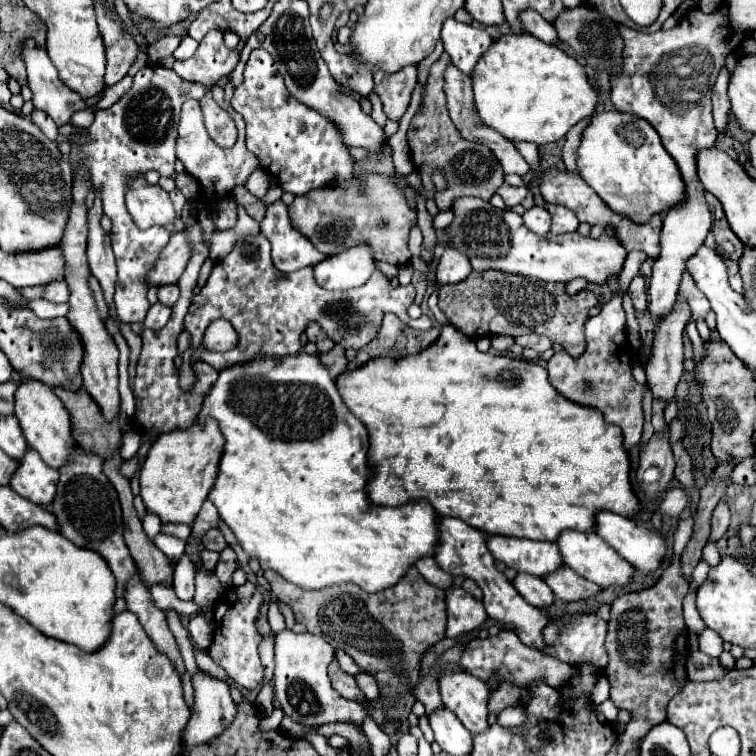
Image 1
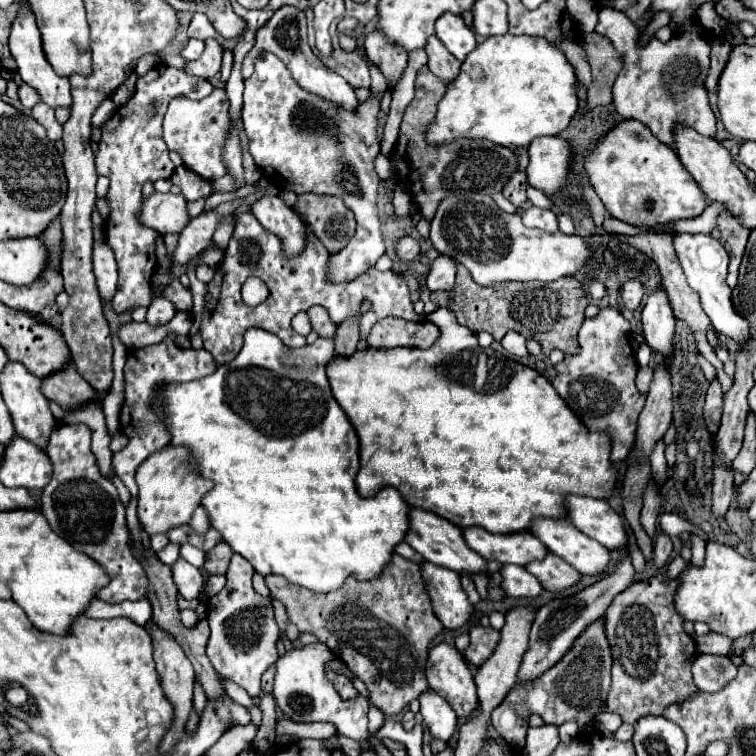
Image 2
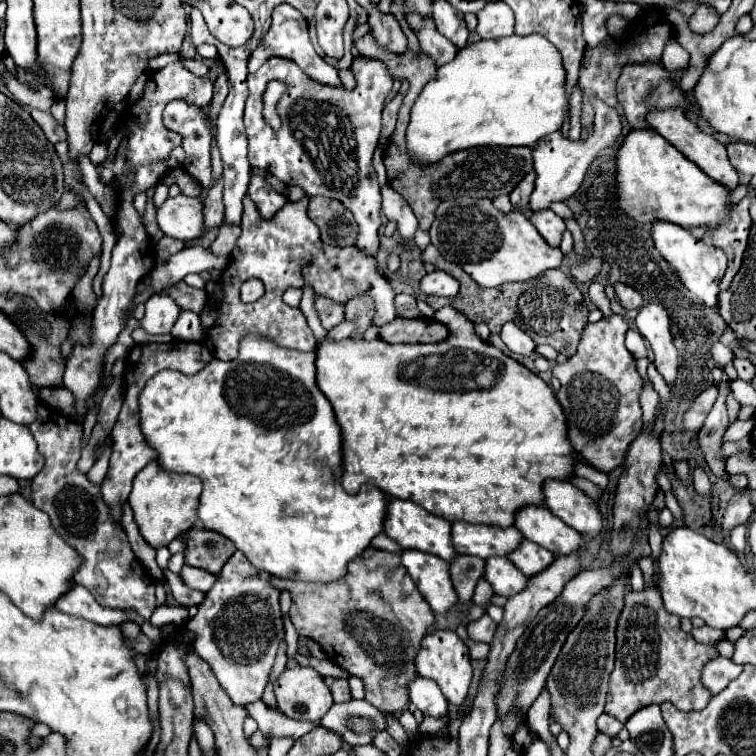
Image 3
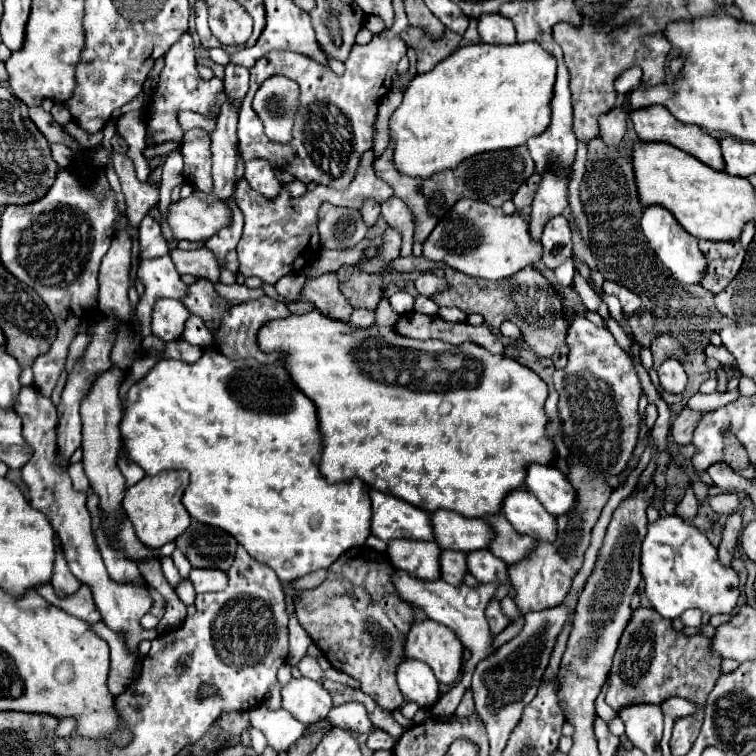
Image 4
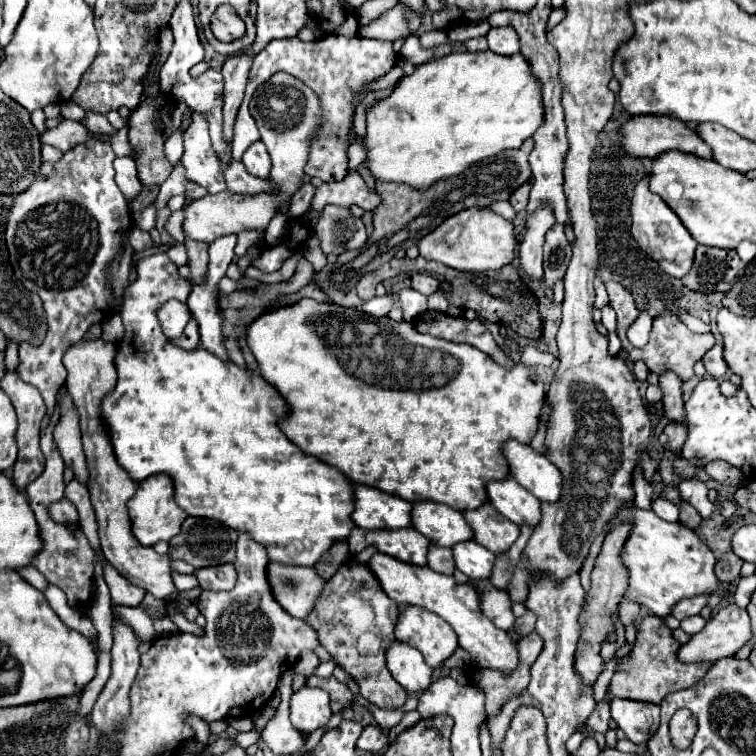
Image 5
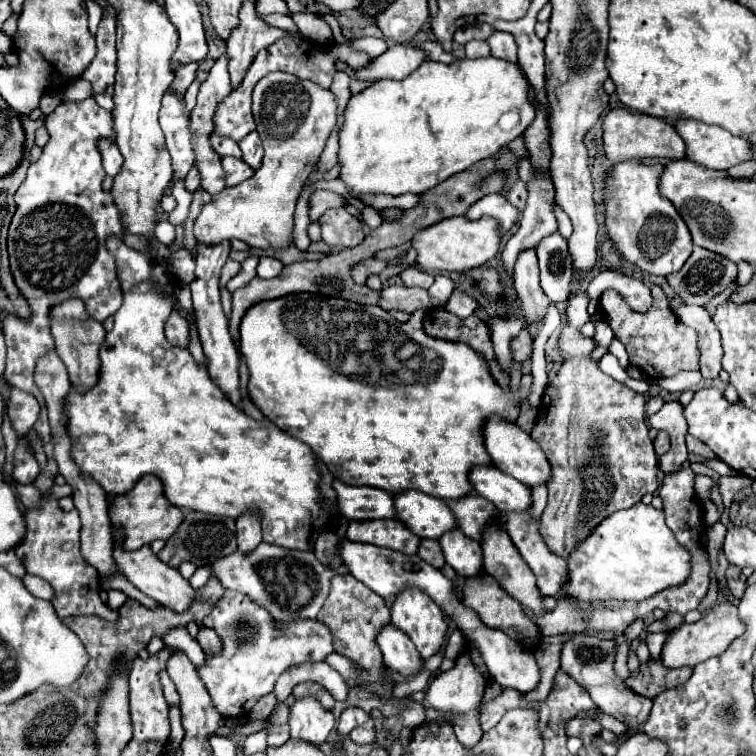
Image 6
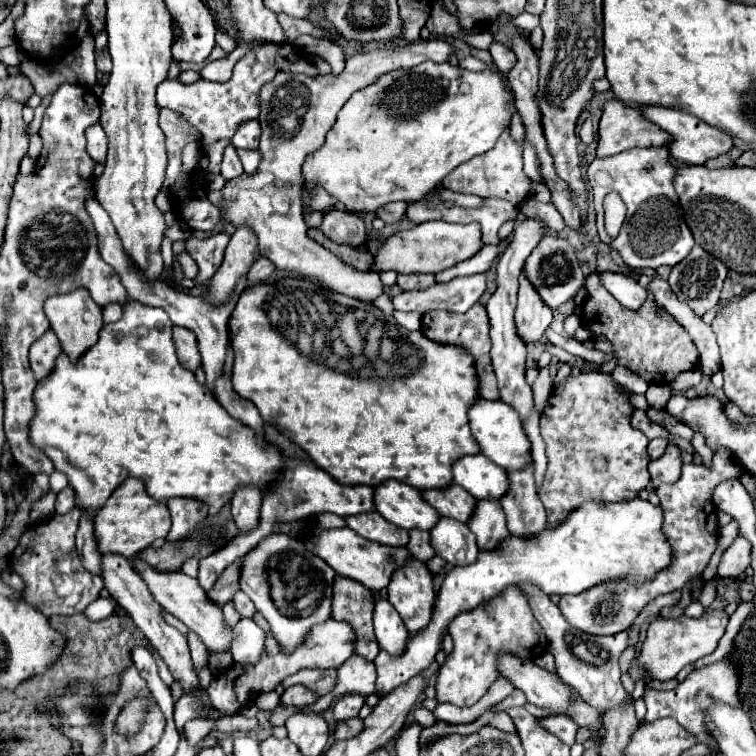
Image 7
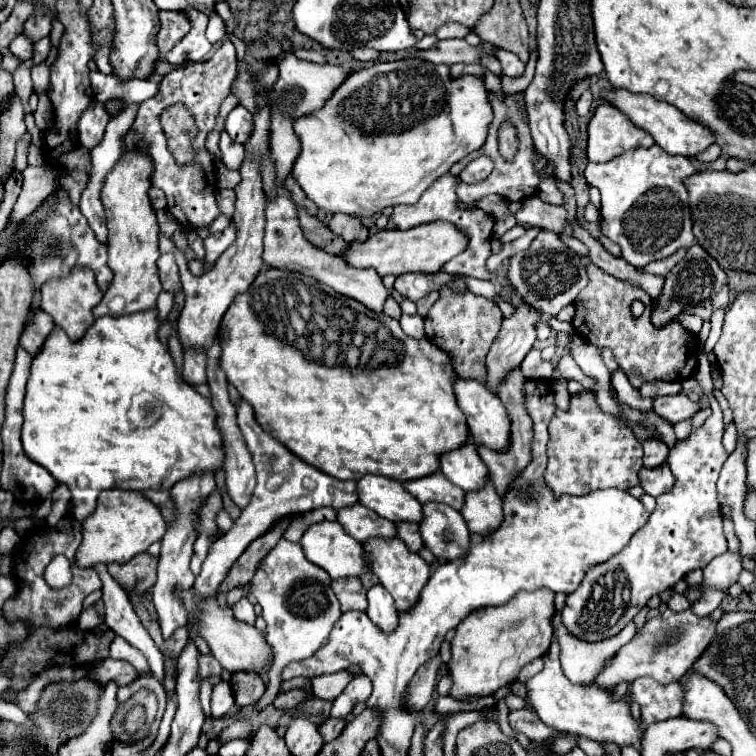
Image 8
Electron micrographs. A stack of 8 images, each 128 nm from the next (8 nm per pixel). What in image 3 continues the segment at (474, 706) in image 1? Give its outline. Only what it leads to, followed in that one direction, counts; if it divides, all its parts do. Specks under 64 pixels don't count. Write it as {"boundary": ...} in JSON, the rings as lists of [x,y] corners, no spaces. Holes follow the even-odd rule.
{"boundary":[[[454,630],[428,632],[420,642],[420,650],[418,650],[414,662],[416,662],[416,672],[424,678],[432,678],[440,686],[440,690],[444,692],[448,702],[452,702],[454,706],[462,706],[462,702],[468,694],[470,680],[472,680],[472,666],[470,666],[468,648]]]}

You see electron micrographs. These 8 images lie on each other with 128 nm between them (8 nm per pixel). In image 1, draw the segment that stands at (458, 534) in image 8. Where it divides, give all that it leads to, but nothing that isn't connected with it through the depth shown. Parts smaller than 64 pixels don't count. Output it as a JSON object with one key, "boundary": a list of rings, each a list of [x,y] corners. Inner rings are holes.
{"boundary":[[[518,572],[512,584],[520,592],[520,596],[536,608],[546,608],[554,602],[552,590],[548,588],[548,584],[544,584],[542,578],[536,578],[536,576],[526,574],[526,572]]]}

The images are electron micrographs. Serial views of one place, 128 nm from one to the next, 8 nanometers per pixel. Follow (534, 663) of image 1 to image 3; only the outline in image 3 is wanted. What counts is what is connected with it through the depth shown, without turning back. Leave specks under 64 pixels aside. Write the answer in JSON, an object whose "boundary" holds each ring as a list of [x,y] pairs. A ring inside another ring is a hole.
{"boundary":[[[482,614],[480,620],[476,620],[468,626],[468,634],[476,642],[490,642],[494,638],[496,628],[498,628],[498,624],[488,614]]]}

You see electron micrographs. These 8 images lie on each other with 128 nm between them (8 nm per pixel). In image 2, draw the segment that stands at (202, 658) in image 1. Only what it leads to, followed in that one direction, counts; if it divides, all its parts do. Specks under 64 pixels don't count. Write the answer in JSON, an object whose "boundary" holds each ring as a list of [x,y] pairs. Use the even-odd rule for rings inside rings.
{"boundary":[[[224,680],[224,686],[226,686],[226,694],[228,694],[234,702],[238,702],[238,704],[242,704],[242,706],[246,706],[246,708],[252,708],[252,706],[254,706],[254,700],[252,700],[240,686],[234,686],[234,684],[228,682],[228,680]]]}

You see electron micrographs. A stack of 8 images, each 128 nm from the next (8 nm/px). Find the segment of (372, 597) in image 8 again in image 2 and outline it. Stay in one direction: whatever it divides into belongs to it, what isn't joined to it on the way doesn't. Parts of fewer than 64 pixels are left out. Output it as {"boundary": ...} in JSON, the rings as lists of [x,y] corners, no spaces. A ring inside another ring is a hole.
{"boundary":[[[434,690],[420,694],[418,700],[420,700],[420,714],[424,716],[424,722],[430,728],[432,736],[450,742],[458,726],[458,716],[452,712],[450,704]]]}

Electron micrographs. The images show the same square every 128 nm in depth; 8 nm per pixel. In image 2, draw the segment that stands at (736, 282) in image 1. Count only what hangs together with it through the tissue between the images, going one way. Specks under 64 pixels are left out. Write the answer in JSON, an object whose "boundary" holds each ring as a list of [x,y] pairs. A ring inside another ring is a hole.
{"boundary":[[[728,214],[718,216],[716,228],[720,230],[720,242],[726,246],[728,254],[730,254],[730,268],[728,268],[728,280],[726,282],[730,288],[734,288],[736,280],[738,280],[738,266],[740,266],[750,230],[744,228],[736,216],[728,216]]]}

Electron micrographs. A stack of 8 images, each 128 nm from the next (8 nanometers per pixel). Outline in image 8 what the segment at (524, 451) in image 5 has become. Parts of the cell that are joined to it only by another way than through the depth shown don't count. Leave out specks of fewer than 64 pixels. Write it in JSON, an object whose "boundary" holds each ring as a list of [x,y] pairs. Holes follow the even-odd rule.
{"boundary":[[[462,376],[454,380],[454,392],[474,442],[496,450],[504,448],[508,444],[508,414],[504,412],[500,398],[486,390],[482,382]]]}

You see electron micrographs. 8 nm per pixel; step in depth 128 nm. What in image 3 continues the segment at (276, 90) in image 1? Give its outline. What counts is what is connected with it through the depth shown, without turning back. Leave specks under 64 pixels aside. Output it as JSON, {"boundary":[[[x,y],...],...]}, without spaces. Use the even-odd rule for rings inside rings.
{"boundary":[[[356,56],[352,62],[352,74],[356,80],[354,90],[346,90],[342,86],[328,86],[320,84],[316,80],[310,80],[304,72],[300,72],[300,66],[288,58],[268,58],[258,72],[248,74],[248,100],[246,100],[246,112],[244,112],[244,126],[248,134],[248,162],[252,168],[268,170],[278,180],[282,180],[286,186],[300,186],[308,196],[326,196],[340,200],[346,208],[352,210],[354,220],[360,226],[356,246],[362,248],[366,254],[378,252],[378,228],[382,224],[380,220],[380,188],[374,178],[372,168],[372,154],[378,144],[378,136],[382,130],[382,108],[386,102],[388,92],[392,90],[392,80],[386,62],[368,58],[368,56]],[[270,80],[280,80],[288,84],[288,92],[282,96],[282,128],[280,132],[272,132],[270,126],[262,118],[262,92]]]}

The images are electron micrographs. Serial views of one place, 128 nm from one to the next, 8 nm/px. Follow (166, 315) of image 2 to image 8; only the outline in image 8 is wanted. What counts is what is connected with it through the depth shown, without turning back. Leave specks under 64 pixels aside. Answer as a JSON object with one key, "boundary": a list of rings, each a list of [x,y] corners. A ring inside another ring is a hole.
{"boundary":[[[184,350],[184,368],[182,368],[182,376],[190,386],[198,386],[198,384],[206,384],[206,354],[200,352],[192,352],[192,350]]]}

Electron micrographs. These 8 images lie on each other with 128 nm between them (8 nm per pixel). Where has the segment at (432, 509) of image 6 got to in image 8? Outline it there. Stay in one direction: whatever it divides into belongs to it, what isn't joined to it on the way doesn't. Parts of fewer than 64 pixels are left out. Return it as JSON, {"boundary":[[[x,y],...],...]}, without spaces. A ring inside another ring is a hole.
{"boundary":[[[366,474],[356,482],[356,490],[358,502],[386,520],[420,522],[422,518],[422,504],[418,500],[412,500],[412,496],[400,488],[400,482],[392,478]]]}

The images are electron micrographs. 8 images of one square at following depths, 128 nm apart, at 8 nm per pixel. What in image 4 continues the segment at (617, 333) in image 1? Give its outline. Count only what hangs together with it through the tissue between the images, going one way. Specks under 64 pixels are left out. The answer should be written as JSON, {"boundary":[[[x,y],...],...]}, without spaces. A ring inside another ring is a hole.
{"boundary":[[[578,306],[570,320],[566,344],[568,364],[562,370],[556,370],[552,380],[556,392],[560,394],[558,412],[562,418],[562,440],[570,450],[570,468],[566,478],[576,492],[576,502],[572,510],[556,518],[558,536],[554,542],[536,542],[534,552],[508,568],[510,582],[516,590],[514,602],[522,614],[530,610],[554,608],[564,600],[574,574],[584,562],[584,552],[590,546],[592,528],[612,494],[606,478],[626,470],[628,460],[634,454],[640,430],[640,380],[630,354],[626,354],[616,344],[610,330],[606,326],[594,326],[586,318],[586,308]]]}

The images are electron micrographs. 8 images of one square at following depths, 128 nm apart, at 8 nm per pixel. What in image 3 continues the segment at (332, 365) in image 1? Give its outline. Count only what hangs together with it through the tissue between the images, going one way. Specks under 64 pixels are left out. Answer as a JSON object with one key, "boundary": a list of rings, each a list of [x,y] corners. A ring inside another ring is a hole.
{"boundary":[[[360,294],[346,302],[346,318],[356,320],[356,324],[360,324],[360,332],[356,332],[354,338],[360,338],[364,334],[364,330],[372,324],[374,314],[376,314],[376,304],[366,294]]]}

